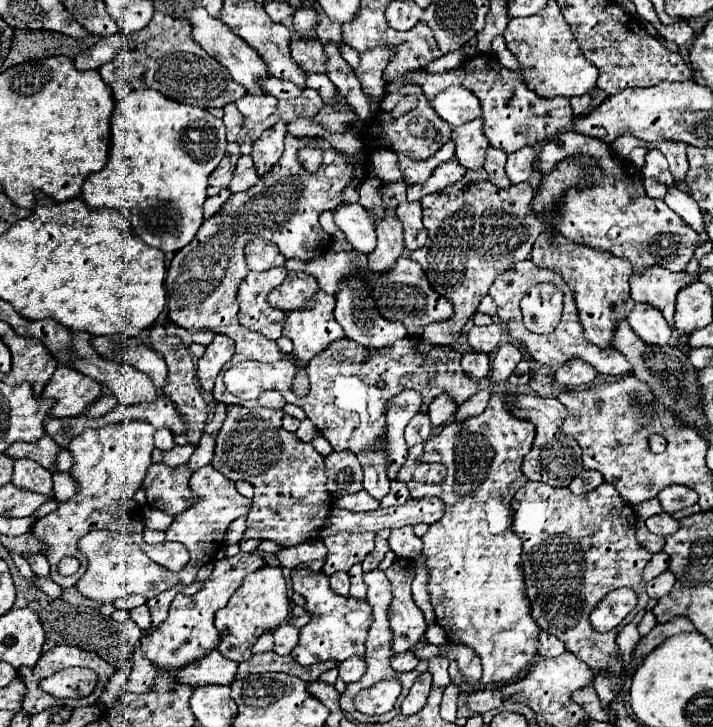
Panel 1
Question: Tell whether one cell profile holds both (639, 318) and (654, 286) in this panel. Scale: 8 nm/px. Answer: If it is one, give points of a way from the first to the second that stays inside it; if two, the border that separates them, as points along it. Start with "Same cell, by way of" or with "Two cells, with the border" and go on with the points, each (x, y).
Two cells, with the border (636, 303), (652, 304), (655, 308), (658, 308), (672, 329)

